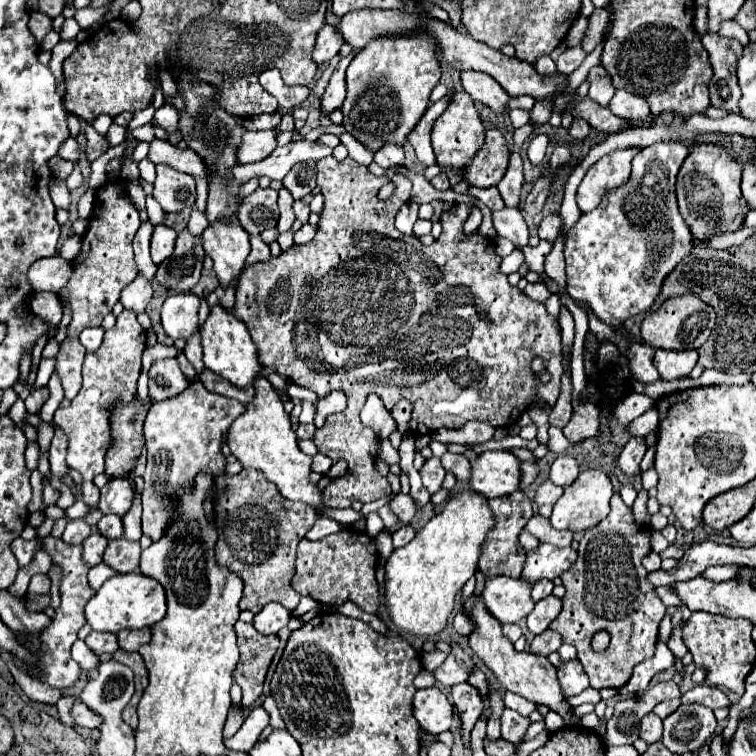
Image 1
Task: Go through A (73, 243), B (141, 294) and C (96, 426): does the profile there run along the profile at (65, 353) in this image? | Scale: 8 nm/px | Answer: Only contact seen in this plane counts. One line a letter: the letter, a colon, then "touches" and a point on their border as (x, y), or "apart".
A: touches (79, 251)
B: touches (126, 285)
C: touches (81, 377)

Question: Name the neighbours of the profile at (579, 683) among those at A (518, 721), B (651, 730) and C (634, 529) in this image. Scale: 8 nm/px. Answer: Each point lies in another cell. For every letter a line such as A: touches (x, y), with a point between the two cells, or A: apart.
A: apart
B: apart
C: touches (584, 671)

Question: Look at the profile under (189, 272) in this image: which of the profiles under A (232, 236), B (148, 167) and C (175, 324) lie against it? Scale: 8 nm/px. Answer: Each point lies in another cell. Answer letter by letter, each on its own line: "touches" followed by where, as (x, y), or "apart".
A: touches (202, 245)
B: apart
C: touches (180, 291)

